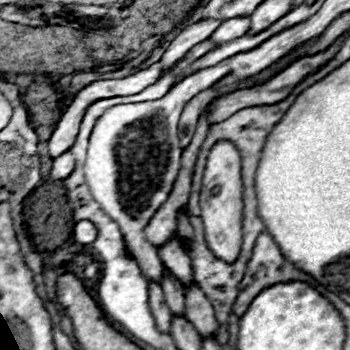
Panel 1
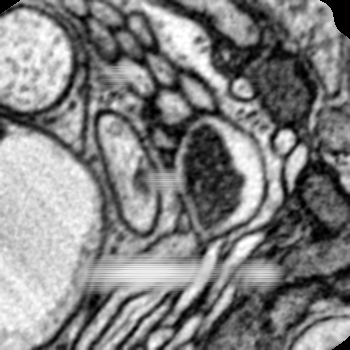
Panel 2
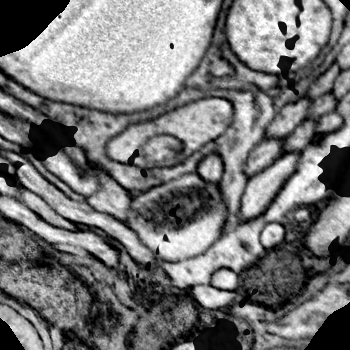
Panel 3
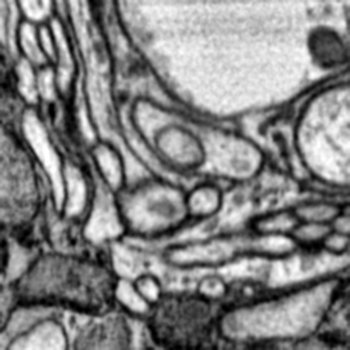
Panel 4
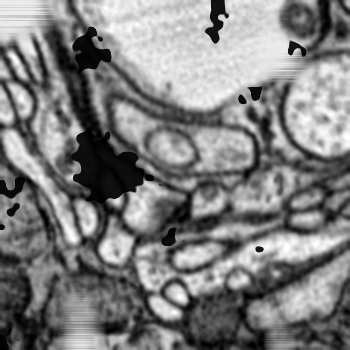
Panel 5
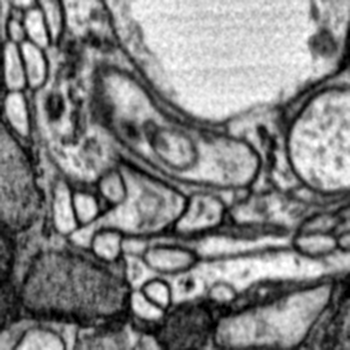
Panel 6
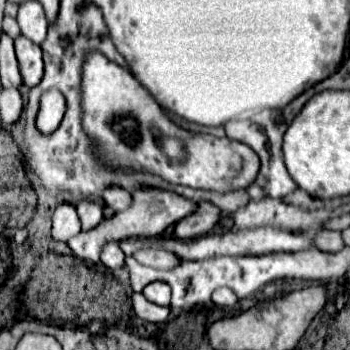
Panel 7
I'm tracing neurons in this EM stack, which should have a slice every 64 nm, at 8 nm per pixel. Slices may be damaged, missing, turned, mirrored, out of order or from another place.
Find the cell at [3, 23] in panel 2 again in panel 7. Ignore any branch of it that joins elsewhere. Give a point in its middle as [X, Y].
[335, 144]

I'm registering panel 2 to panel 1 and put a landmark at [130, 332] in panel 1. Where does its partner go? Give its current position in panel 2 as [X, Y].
[170, 12]

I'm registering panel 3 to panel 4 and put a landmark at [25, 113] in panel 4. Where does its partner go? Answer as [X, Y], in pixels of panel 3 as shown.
[23, 231]

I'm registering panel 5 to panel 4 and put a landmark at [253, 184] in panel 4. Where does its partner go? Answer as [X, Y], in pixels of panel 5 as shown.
[253, 169]

